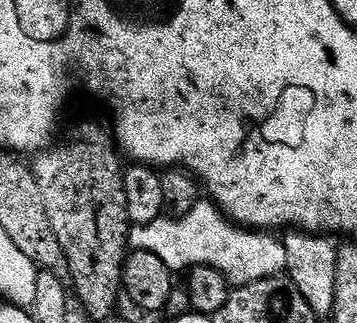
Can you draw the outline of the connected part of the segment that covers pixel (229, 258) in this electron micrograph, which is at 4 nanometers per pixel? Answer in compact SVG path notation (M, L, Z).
M199 201L187 215L154 219L143 227L131 226L129 246L135 251L156 253L175 273L189 272L192 267L215 267L231 285L239 288L285 272L288 249L285 242L274 235L277 234L247 229L227 219L213 201Z

